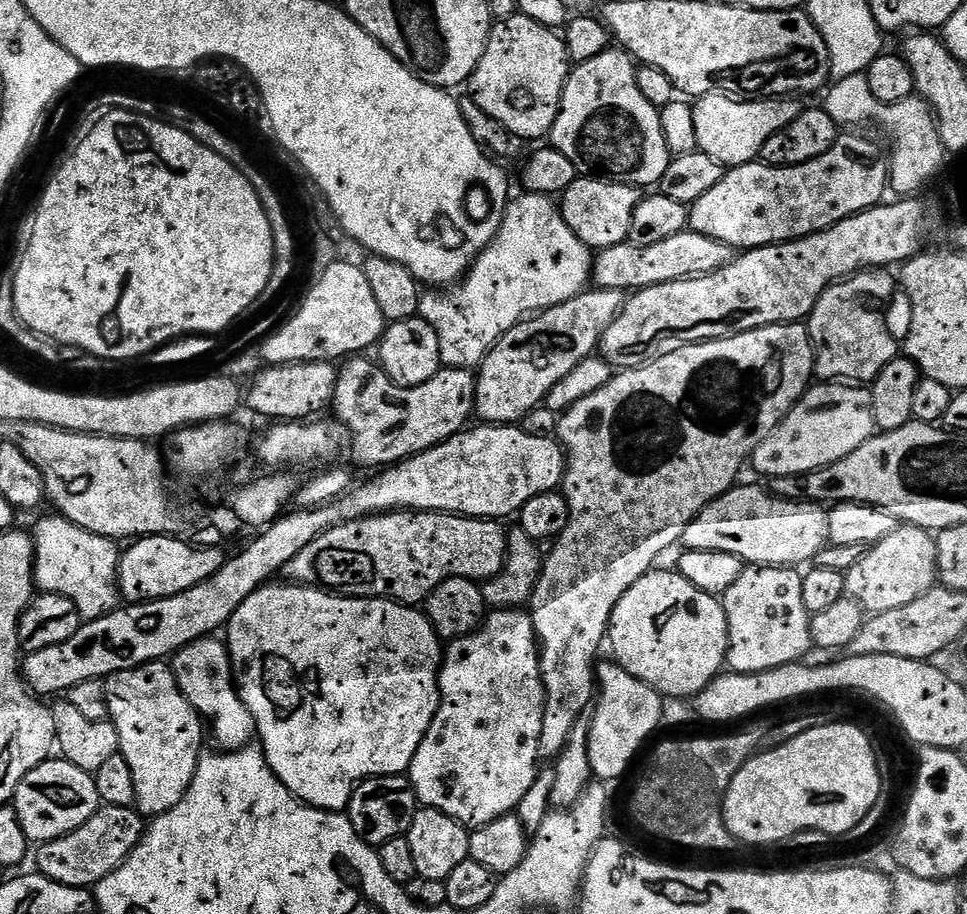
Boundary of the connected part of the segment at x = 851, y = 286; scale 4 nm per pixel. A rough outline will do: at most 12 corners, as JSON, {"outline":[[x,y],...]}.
{"outline":[[888,270],[832,284],[807,317],[815,375],[871,382],[898,355]]}

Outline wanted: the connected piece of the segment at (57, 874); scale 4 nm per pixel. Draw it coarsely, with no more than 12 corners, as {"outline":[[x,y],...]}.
{"outline":[[101,807],[39,845],[35,871],[91,889],[138,846],[145,817]]}

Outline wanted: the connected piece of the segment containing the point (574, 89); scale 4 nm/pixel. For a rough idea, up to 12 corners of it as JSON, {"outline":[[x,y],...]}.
{"outline":[[627,52],[569,71],[550,144],[577,173],[659,185],[660,109]]}

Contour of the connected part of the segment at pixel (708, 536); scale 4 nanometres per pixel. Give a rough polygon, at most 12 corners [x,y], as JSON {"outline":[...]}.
{"outline":[[742,484],[683,547],[790,568],[829,543],[828,512]]}

